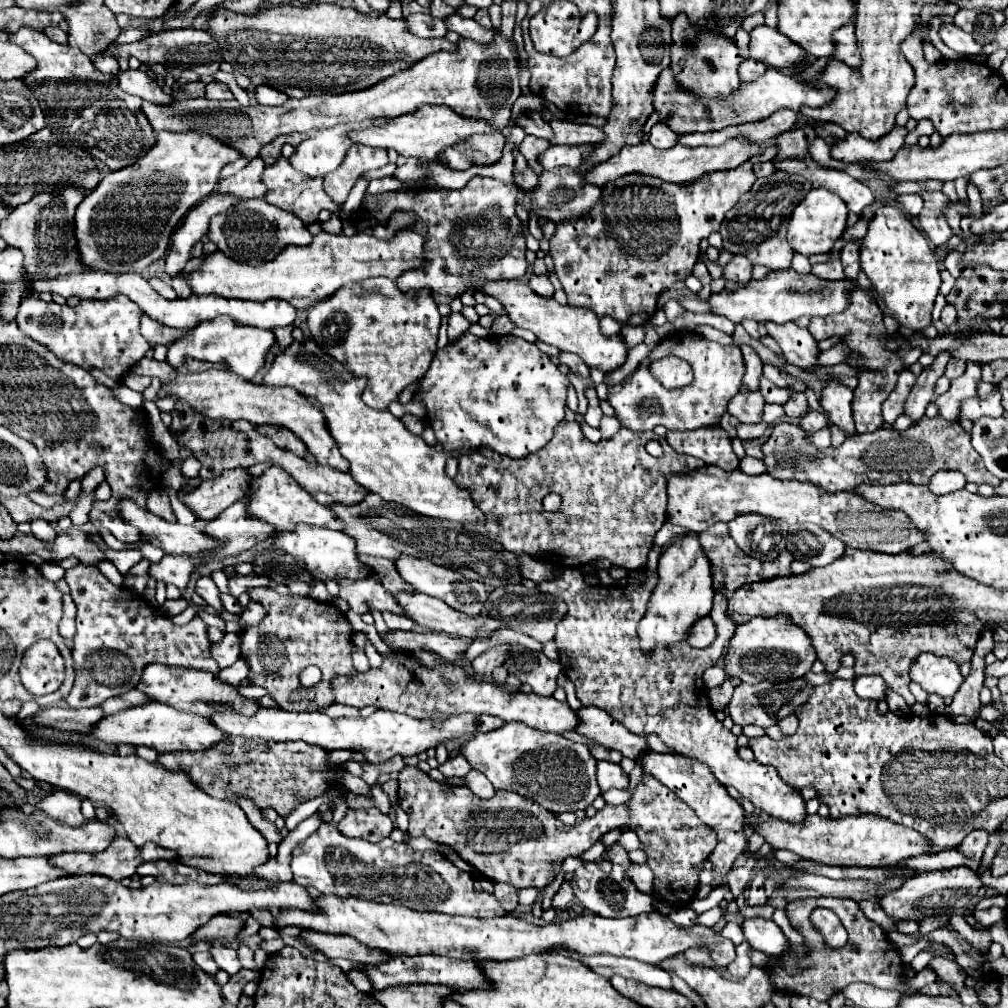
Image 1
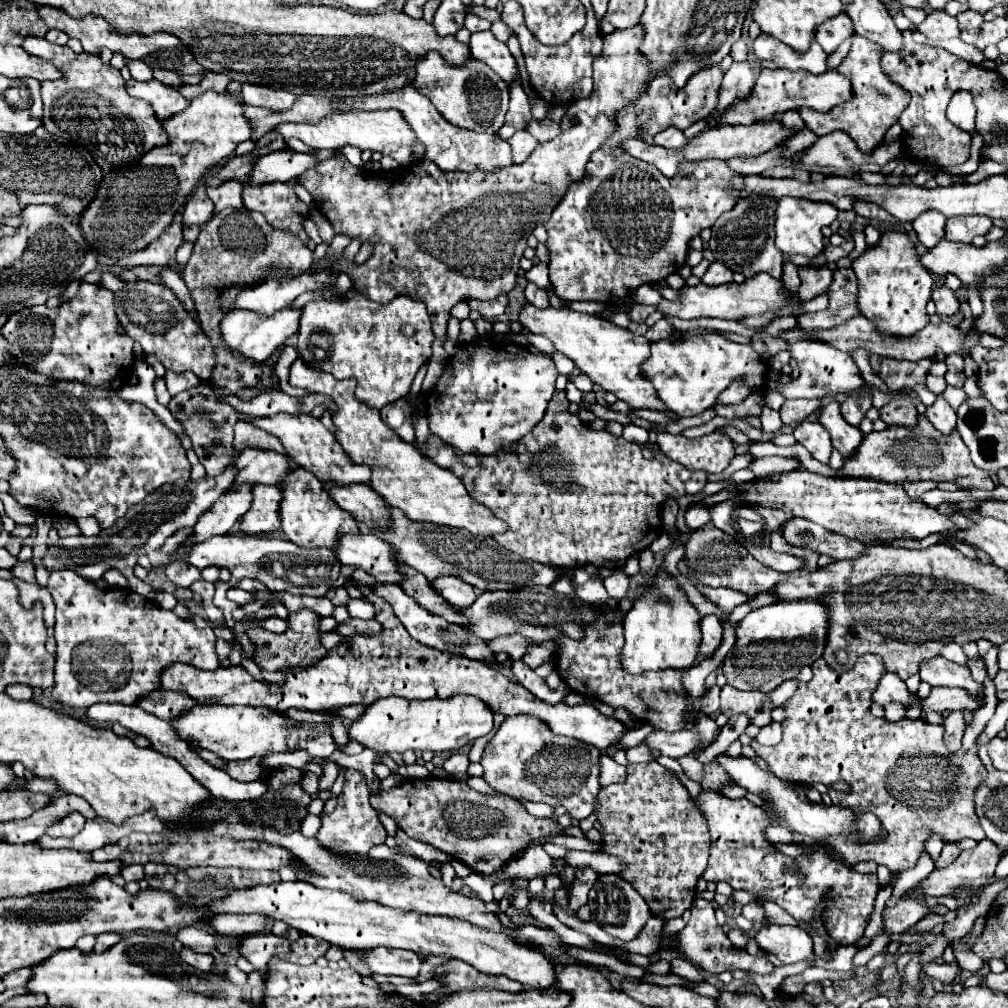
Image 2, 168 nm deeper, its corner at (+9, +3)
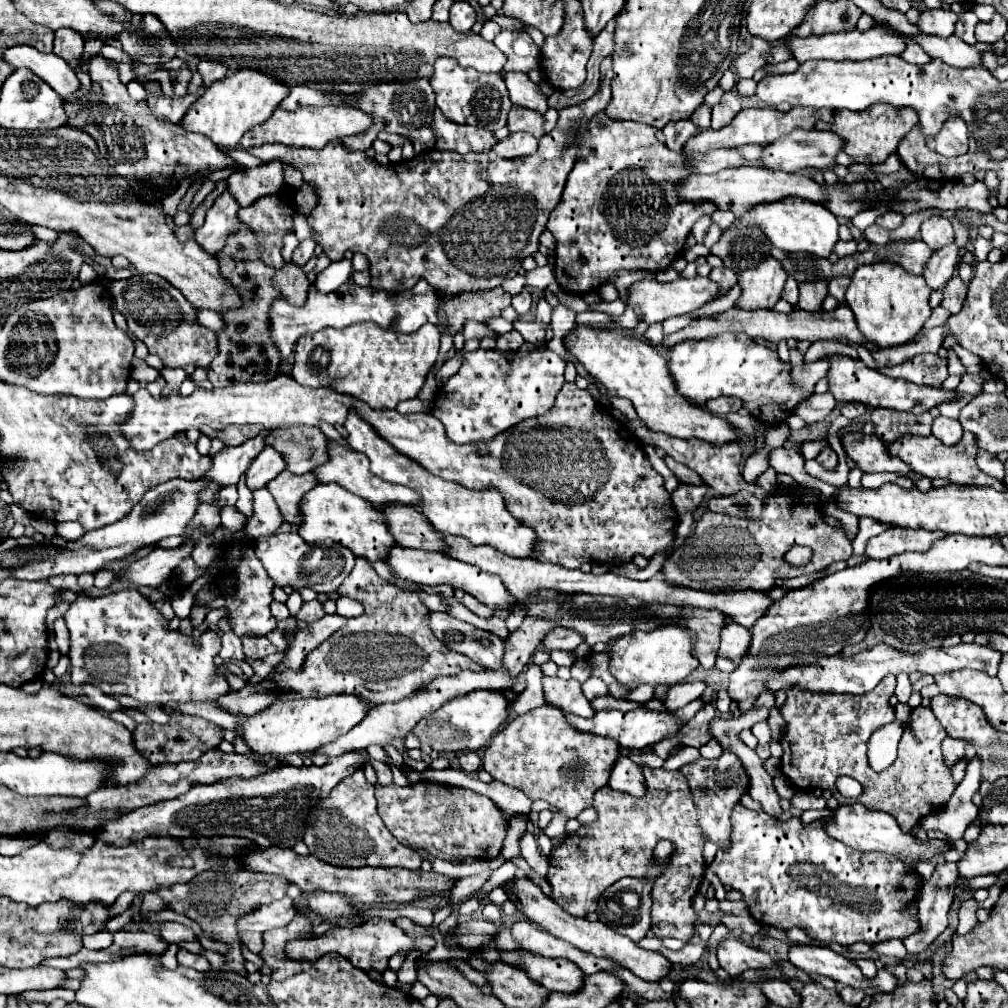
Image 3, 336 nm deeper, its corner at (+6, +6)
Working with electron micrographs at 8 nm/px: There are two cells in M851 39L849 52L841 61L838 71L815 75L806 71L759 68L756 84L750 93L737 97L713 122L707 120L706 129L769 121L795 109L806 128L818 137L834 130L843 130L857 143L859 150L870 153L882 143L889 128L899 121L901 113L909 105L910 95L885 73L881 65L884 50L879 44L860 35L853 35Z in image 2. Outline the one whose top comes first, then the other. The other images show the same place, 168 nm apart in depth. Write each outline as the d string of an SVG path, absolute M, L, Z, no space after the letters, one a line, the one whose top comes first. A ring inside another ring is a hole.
M853 35L851 39L849 52L838 67L838 72L850 80L852 88L850 99L844 104L834 106L829 112L817 112L806 107L798 109L798 112L806 128L812 130L818 137L830 134L834 130L843 130L857 143L859 150L870 153L882 143L889 128L899 121L901 113L909 105L910 95L885 73L881 65L884 50L879 44L860 35Z
M759 68L757 75L756 84L752 86L750 93L744 97L737 97L733 104L724 109L713 122L707 120L706 129L769 121L779 118L781 114L789 110L798 110L802 107L812 108L822 113L829 112L834 106L844 104L852 95L850 80L838 71L825 71L823 74L815 75L806 71Z

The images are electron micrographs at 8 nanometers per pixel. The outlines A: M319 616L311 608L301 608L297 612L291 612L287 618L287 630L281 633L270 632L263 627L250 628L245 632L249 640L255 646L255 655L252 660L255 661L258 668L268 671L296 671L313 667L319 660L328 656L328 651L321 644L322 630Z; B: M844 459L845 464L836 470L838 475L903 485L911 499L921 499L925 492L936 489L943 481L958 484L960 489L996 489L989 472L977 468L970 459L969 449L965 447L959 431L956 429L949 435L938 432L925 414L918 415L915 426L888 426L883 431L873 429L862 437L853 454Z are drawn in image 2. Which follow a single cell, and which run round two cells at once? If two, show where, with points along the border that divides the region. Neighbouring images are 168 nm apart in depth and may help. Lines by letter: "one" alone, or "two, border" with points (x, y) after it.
A: one
B: two, border (938, 482), (933, 479), (925, 479), (908, 481), (902, 484)

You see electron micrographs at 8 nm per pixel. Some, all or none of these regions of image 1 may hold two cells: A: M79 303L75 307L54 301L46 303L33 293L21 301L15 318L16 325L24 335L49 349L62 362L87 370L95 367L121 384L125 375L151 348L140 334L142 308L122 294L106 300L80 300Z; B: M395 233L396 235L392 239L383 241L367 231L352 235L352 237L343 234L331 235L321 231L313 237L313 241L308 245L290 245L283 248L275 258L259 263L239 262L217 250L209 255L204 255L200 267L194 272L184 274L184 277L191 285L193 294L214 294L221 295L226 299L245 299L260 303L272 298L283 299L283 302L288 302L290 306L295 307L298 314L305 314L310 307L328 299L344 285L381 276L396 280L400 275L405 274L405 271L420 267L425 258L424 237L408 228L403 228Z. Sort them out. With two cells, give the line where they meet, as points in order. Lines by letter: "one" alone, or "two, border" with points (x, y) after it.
A: one
B: one

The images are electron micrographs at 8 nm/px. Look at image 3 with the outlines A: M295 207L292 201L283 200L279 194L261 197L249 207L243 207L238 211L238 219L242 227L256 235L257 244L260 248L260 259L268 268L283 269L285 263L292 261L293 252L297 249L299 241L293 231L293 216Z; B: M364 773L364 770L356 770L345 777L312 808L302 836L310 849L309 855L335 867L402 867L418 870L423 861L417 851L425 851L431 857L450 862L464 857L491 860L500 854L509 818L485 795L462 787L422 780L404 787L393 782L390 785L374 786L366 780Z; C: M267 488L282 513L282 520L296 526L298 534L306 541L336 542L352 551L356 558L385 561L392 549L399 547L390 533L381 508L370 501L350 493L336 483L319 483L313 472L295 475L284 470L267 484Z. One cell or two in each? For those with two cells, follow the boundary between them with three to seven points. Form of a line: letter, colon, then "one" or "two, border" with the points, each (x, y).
A: two, border (292, 230), (281, 239), (280, 253), (285, 262)
B: two, border (375, 786), (376, 810), (380, 820), (403, 846), (416, 852)
C: two, border (319, 483), (300, 501), (300, 511), (303, 520), (298, 527)

